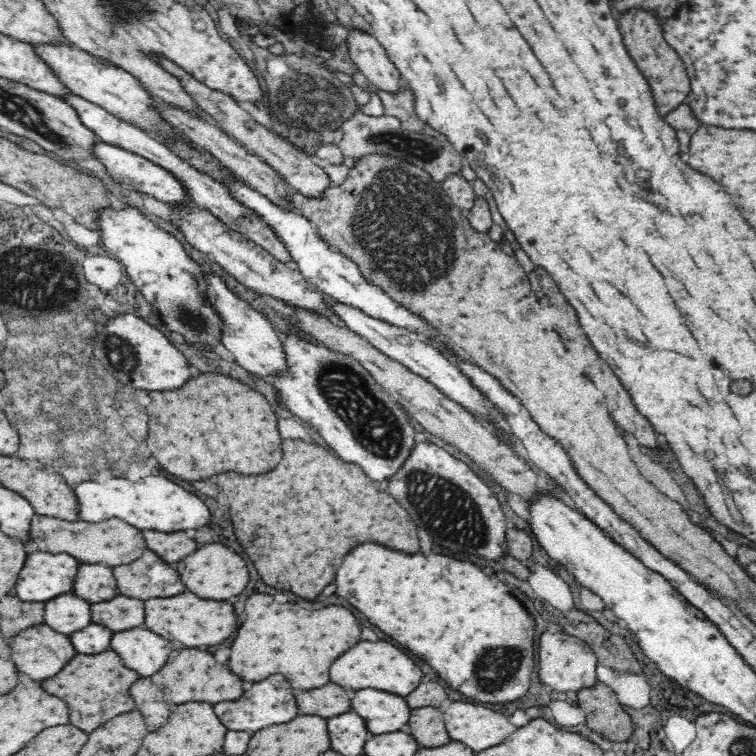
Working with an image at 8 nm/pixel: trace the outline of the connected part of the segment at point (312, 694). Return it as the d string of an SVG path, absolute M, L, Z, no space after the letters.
M326 684L318 690L306 690L294 694L302 714L318 714L322 718L330 718L350 710L350 696L338 684Z

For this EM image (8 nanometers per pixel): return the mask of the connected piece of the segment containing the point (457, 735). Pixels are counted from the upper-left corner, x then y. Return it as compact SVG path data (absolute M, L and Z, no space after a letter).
M462 700L446 708L444 722L452 740L464 742L474 750L496 746L516 730L504 714Z

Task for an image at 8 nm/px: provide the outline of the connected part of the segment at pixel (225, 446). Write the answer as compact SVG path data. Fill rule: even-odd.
M200 374L198 378L190 378L186 386L178 390L150 391L150 406L148 410L148 448L152 450L154 458L160 462L164 470L184 480L204 480L208 476L220 472L240 472L240 474L264 474L272 470L282 458L282 440L276 428L276 414L268 400L250 390L250 386L242 384L236 378L226 374Z

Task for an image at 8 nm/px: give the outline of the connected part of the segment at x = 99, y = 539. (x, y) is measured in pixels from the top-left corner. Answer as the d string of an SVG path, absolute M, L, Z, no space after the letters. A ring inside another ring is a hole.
M36 514L32 518L32 532L30 534L32 534L32 540L38 550L52 552L52 554L66 552L66 554L78 558L80 562L88 562L88 564L98 564L98 562L104 562L108 566L130 564L136 558L140 558L146 548L146 540L144 540L142 532L138 528L118 520L118 518L90 524L82 519L78 519L76 522L66 522L61 518L50 518Z

